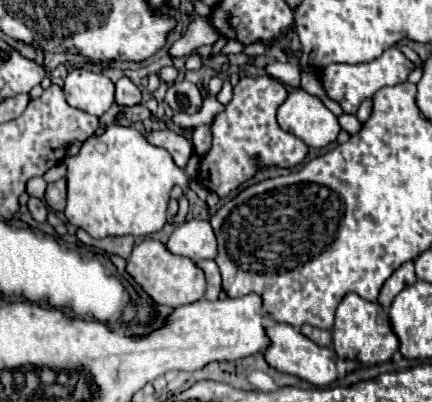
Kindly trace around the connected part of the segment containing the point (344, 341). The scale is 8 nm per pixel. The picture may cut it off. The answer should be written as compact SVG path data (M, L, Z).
M347 294L335 314L335 326L333 326L333 348L339 358L343 360L355 360L363 362L365 366L377 364L377 362L387 362L397 350L399 350L399 340L395 332L391 330L389 318L385 310L379 304L367 302L359 298L357 294Z

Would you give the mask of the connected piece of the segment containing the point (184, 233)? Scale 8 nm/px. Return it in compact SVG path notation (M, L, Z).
M187 220L173 230L167 240L167 250L179 256L187 256L193 262L217 256L217 242L209 222Z

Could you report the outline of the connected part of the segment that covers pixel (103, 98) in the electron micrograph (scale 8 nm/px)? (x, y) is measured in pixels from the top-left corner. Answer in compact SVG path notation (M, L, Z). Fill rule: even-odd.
M71 70L65 78L65 100L91 116L103 116L115 102L115 84L97 72Z

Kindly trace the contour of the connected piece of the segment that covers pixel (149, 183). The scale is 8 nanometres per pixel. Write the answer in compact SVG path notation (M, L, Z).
M109 124L105 134L95 138L87 138L79 150L79 154L69 156L67 164L67 208L65 218L75 228L89 232L93 238L107 238L107 236L149 236L159 232L167 222L167 202L169 192L175 184L185 188L189 178L183 168L173 164L173 158L163 148L157 148L147 142L147 138L137 132L135 128L125 128L119 124Z

